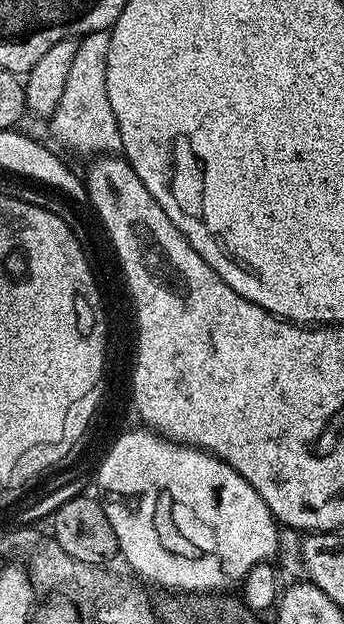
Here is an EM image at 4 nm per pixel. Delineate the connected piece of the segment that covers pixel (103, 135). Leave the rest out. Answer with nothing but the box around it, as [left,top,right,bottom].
[50,32,121,158]

